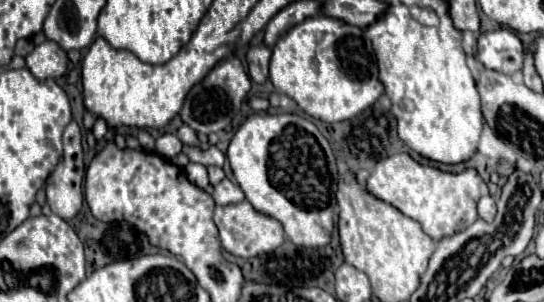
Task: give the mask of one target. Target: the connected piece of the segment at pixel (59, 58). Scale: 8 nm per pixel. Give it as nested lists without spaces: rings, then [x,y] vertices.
[[[44,41],[30,55],[26,55],[26,67],[38,81],[58,79],[68,69],[66,51],[54,41]]]

